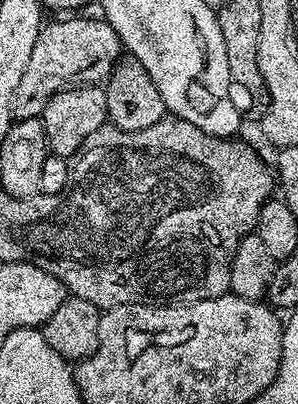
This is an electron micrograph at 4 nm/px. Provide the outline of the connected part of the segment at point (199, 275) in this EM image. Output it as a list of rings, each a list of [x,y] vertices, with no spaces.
[[[164,117],[161,121],[157,121],[157,125],[151,125],[149,129],[140,131],[114,129],[95,131],[87,138],[86,150],[74,160],[76,163],[73,163],[66,191],[62,195],[39,194],[39,203],[48,205],[51,231],[47,231],[47,243],[43,243],[39,251],[31,251],[31,255],[23,255],[20,262],[32,263],[45,269],[53,277],[62,281],[64,288],[74,298],[89,301],[100,309],[120,307],[126,303],[186,305],[228,294],[231,289],[231,262],[235,257],[235,250],[239,248],[241,240],[256,230],[261,209],[267,204],[268,199],[272,198],[274,191],[271,190],[274,187],[276,190],[277,187],[277,179],[272,168],[270,171],[263,164],[262,157],[253,148],[246,147],[237,140],[238,138],[235,137],[210,135],[197,129],[197,125],[189,125],[189,121],[174,117]]]

